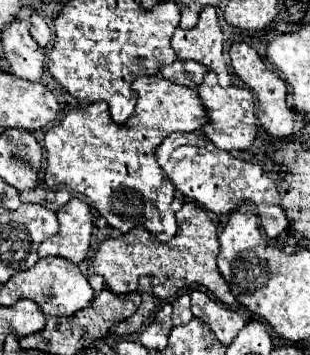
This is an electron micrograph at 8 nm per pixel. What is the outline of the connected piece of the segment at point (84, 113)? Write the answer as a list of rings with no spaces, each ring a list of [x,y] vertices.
[[[139,76],[131,86],[133,86],[133,92],[137,94],[137,106],[125,124],[117,124],[111,120],[105,102],[93,102],[93,104],[71,108],[57,126],[45,132],[43,142],[45,142],[45,152],[47,152],[47,166],[45,166],[43,180],[51,188],[65,186],[85,196],[87,202],[97,208],[99,216],[103,216],[113,228],[121,232],[129,232],[135,226],[145,226],[153,236],[157,236],[157,240],[169,242],[177,232],[175,212],[171,210],[175,190],[169,178],[165,178],[163,170],[157,164],[155,148],[171,132],[199,130],[207,122],[207,114],[193,88],[179,86],[167,78]]]

